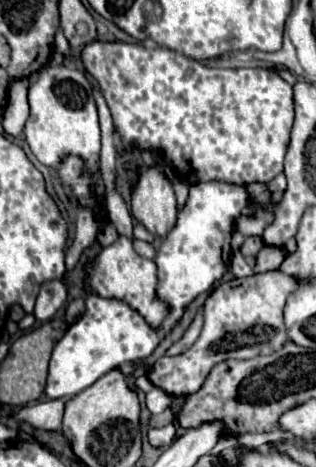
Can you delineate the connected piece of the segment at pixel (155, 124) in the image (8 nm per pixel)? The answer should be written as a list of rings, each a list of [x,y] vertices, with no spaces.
[[[98,40],[82,50],[82,60],[86,72],[98,80],[106,104],[110,104],[122,148],[138,142],[140,150],[162,150],[168,164],[178,168],[178,176],[186,176],[186,184],[224,180],[244,186],[248,182],[270,182],[282,172],[294,122],[294,104],[292,86],[278,74],[264,68],[210,68],[168,48],[148,50],[144,44]]]

